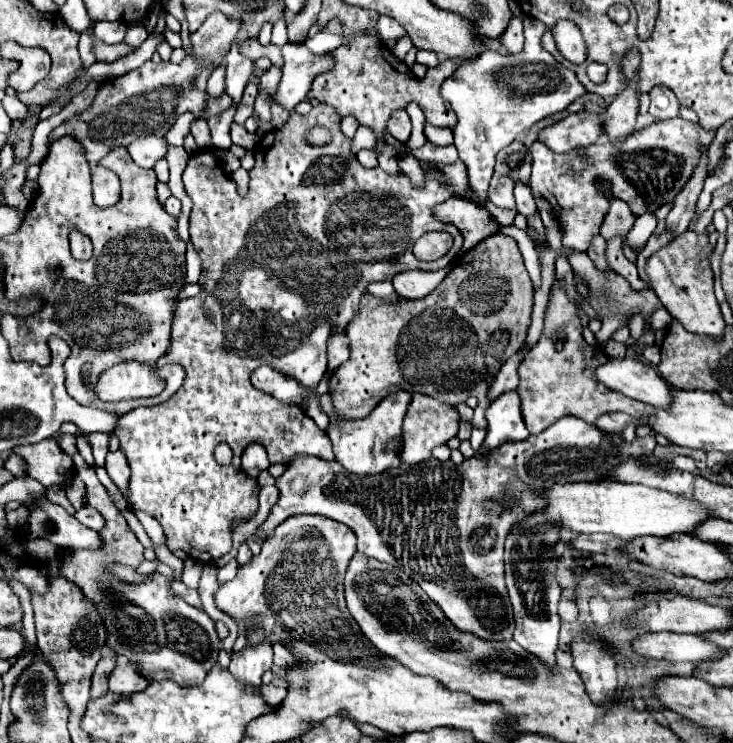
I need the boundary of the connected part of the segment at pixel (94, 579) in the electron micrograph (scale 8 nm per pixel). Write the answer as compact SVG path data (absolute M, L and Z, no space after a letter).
M81 454L75 456L75 470L87 486L87 504L97 508L105 518L105 528L101 530L105 550L69 552L63 558L59 576L65 576L73 584L77 584L83 590L83 594L97 604L107 626L107 644L117 654L123 654L133 664L137 664L145 678L167 678L181 686L203 684L205 676L217 664L217 652L221 650L221 640L215 632L215 622L203 610L197 610L181 598L173 596L169 592L169 580L161 574L155 574L153 580L141 586L135 586L103 572L103 566L107 566L109 562L121 562L137 568L137 564L143 560L143 546L137 540L135 532L129 528L123 514L111 502L105 486L97 480L95 468L89 466L81 458Z

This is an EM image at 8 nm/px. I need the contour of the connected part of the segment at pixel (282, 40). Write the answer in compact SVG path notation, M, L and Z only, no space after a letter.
M281 18L281 20L277 20L277 22L275 22L271 42L273 42L273 44L277 44L277 46L287 44L287 22L285 22L285 18Z

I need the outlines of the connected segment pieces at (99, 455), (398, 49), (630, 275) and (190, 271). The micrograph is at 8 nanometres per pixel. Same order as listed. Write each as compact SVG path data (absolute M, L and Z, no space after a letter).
M78 431L79 434L89 438L91 448L93 448L93 458L95 458L95 466L105 466L105 456L107 456L107 444L109 444L109 436L95 432L95 434L87 434L86 432Z
M405 35L400 40L398 40L395 48L392 50L394 56L402 61L404 60L407 52L413 47L413 43L409 35Z
M613 236L611 240L607 240L605 256L607 256L609 266L611 266L611 269L617 272L617 274L625 276L635 290L645 290L645 288L647 288L647 282L641 280L635 262L629 262L629 260L625 258L621 244L623 244L623 238L621 238L621 236Z
M189 244L187 246L187 276L185 276L185 284L195 284L199 280L199 272L201 272L199 256L197 256L195 248Z

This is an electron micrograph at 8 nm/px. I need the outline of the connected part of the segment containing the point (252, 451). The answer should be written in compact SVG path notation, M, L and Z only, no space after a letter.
M255 442L249 444L241 456L241 468L249 474L249 476L257 476L261 470L269 468L269 458L267 458L267 450Z

